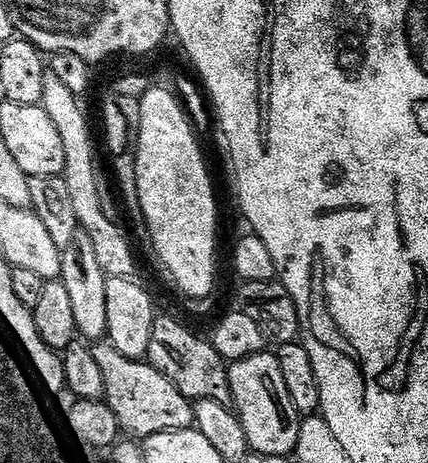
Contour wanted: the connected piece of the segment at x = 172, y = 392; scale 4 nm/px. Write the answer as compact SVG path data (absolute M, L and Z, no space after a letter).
M109 344L102 345L94 350L94 355L104 372L108 405L117 415L123 431L131 430L147 439L156 432L188 430L195 425L194 402L185 398L164 372L150 365L149 361L129 358Z

